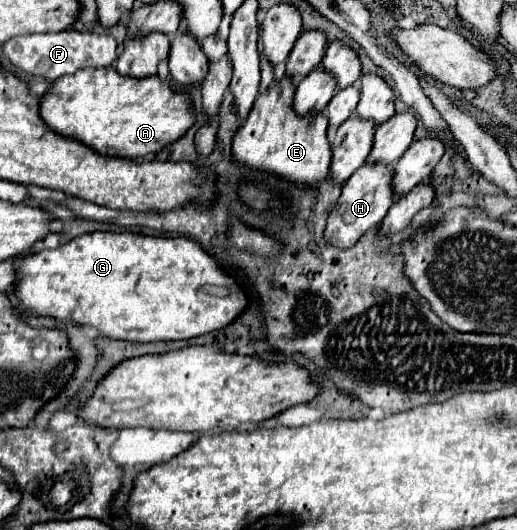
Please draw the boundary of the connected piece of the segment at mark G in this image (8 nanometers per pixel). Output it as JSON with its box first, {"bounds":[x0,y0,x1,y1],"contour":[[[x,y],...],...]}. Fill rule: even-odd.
{"bounds":[16,233,248,341],"contour":[[[86,233],[58,249],[44,249],[24,257],[18,269],[16,293],[26,309],[56,319],[72,319],[80,325],[92,325],[102,337],[126,341],[178,341],[206,335],[230,325],[248,307],[248,295],[226,271],[194,241],[184,237],[144,237],[136,233]],[[206,285],[224,285],[238,289],[228,297],[216,297],[204,291]]]}

